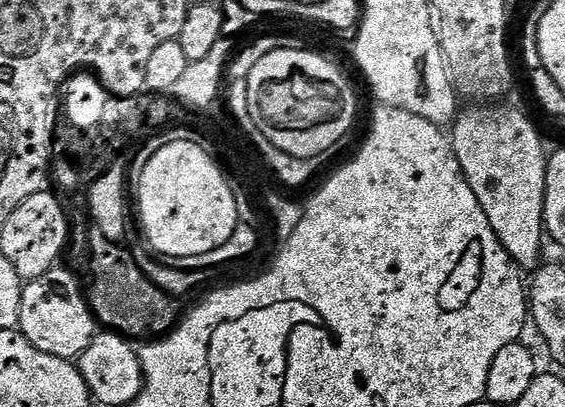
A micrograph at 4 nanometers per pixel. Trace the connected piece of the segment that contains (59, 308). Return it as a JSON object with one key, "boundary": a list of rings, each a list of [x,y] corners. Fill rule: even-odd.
{"boundary":[[[52,268],[39,278],[30,279],[19,294],[19,325],[20,334],[33,344],[33,348],[41,348],[41,352],[49,352],[49,356],[57,356],[68,360],[78,359],[90,346],[97,333],[97,323],[91,307],[88,306],[86,297],[81,291],[81,282],[74,278],[67,270]]]}

